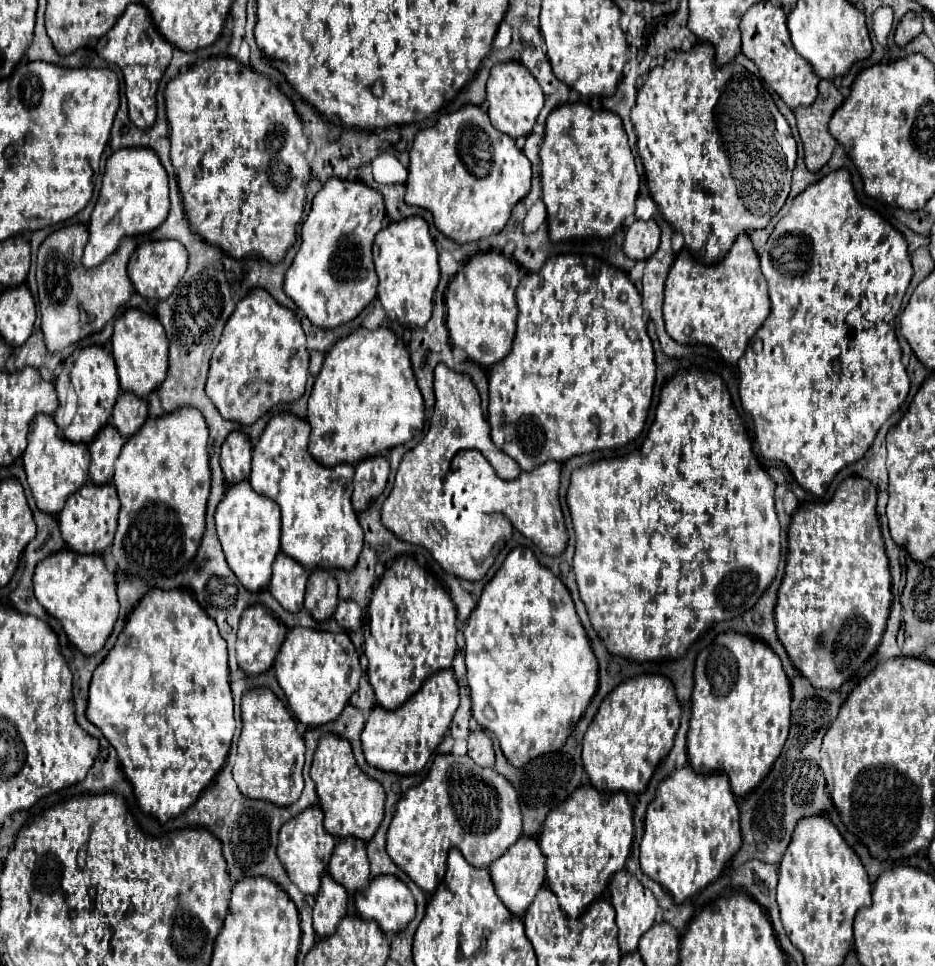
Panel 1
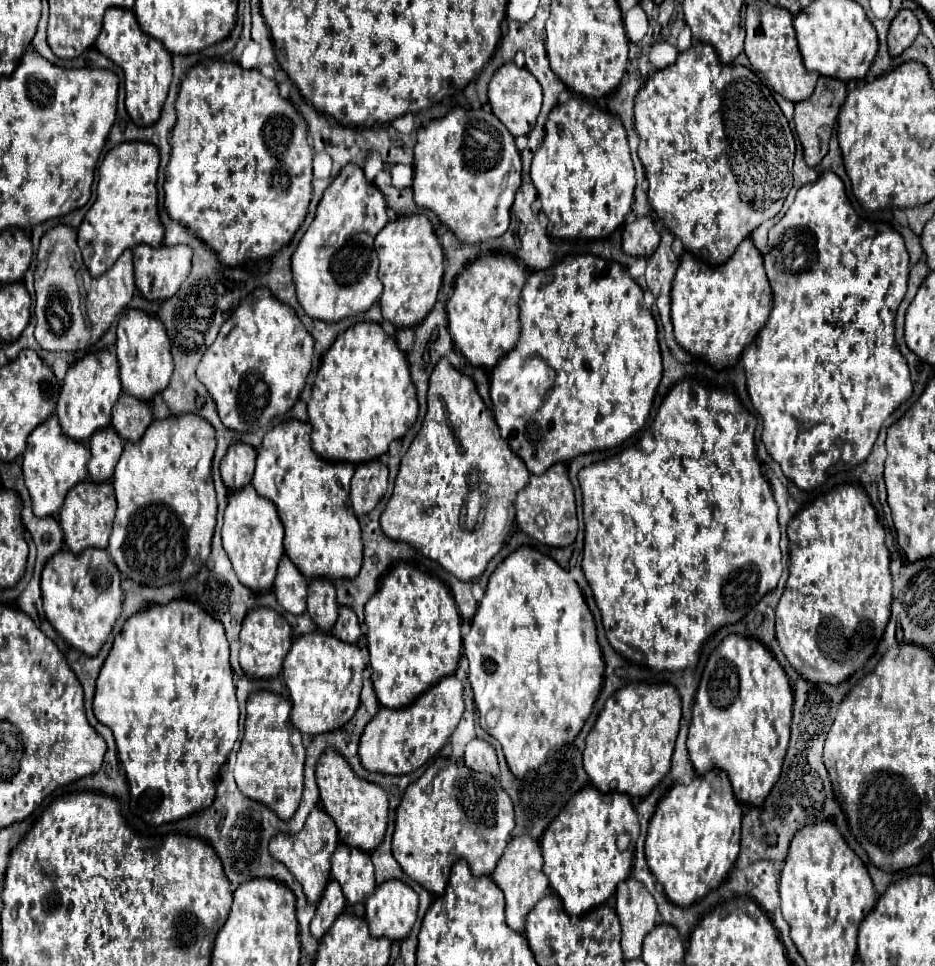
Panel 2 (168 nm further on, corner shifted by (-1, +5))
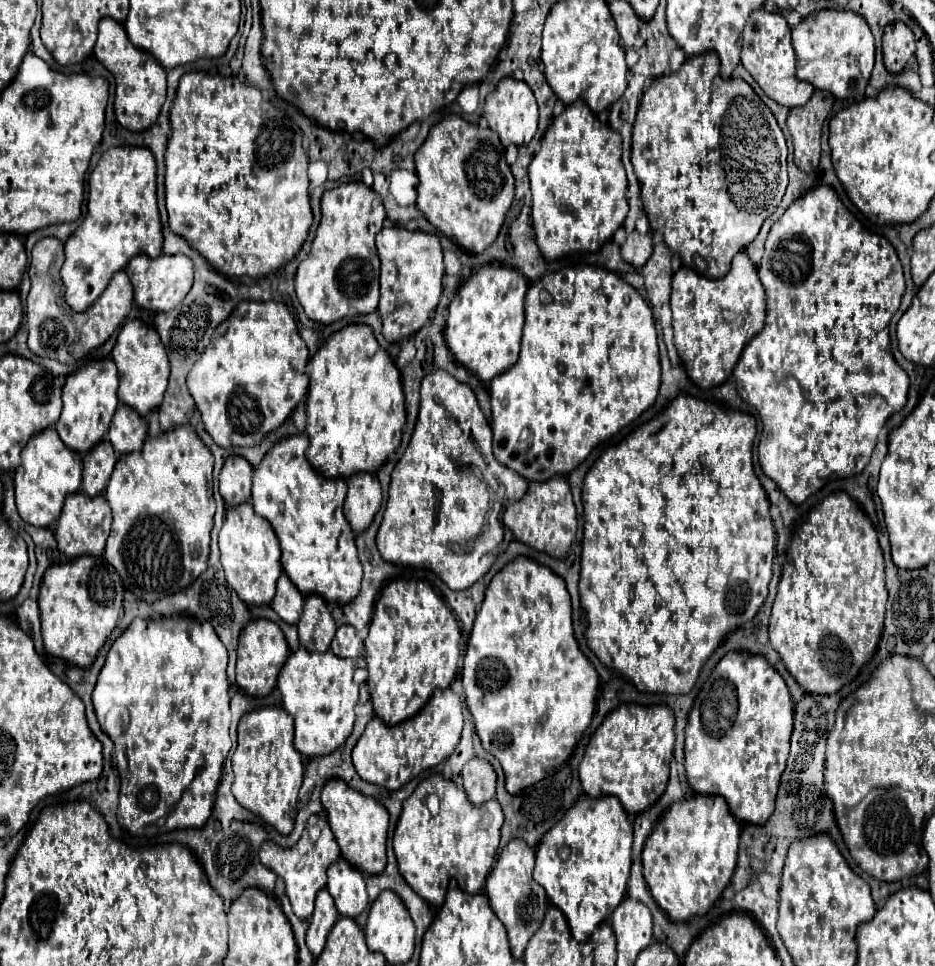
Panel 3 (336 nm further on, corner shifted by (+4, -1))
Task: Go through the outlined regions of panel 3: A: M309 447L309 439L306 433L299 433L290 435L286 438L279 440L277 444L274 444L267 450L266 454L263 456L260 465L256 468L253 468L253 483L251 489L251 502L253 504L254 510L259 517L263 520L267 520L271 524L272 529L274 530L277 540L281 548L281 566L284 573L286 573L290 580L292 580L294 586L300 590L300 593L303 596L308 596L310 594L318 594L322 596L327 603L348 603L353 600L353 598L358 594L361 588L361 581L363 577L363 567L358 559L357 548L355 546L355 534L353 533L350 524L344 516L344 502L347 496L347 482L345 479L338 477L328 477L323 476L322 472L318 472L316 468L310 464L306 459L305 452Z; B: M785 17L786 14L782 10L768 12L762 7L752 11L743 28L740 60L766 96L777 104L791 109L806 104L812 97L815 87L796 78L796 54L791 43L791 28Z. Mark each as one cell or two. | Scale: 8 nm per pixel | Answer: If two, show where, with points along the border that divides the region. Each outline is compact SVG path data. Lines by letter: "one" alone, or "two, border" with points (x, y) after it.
A: one
B: one

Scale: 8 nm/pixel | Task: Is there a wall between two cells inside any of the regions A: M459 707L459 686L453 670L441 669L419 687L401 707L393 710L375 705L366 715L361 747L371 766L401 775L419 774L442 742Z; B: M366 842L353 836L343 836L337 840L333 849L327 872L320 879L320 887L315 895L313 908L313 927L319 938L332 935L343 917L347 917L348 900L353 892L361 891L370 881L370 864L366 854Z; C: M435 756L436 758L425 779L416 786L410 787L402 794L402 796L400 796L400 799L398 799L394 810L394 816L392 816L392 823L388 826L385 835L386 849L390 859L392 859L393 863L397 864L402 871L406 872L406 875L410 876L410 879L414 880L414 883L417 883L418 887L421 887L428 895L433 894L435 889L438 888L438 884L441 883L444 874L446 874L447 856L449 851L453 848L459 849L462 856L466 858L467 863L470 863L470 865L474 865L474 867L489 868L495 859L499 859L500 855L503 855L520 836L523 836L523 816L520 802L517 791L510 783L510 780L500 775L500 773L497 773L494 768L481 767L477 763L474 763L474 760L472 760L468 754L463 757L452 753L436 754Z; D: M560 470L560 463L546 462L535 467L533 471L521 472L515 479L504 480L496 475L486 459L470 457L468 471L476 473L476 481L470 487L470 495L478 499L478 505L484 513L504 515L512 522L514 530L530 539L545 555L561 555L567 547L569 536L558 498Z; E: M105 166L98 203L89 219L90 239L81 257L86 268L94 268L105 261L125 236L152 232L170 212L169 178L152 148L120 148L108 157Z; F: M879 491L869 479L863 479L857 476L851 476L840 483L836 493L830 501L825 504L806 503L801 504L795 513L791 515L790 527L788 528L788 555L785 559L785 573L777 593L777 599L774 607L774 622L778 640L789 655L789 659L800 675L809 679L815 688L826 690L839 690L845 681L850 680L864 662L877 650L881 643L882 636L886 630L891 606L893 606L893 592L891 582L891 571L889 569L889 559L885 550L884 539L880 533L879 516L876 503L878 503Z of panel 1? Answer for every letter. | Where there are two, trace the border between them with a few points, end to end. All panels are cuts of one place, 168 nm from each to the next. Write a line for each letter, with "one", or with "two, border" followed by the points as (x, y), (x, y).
A: one
B: two, border (328, 871), (339, 883), (350, 896)
C: one
D: one
E: one
F: one

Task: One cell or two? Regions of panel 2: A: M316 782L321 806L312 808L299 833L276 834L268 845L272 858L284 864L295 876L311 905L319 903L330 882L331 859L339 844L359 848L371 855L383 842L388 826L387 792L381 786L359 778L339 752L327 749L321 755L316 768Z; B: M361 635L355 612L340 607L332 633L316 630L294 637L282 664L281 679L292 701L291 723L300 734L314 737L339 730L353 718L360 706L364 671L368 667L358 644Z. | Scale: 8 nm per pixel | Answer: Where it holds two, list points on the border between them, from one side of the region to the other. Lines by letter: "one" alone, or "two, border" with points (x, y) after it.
A: two, border (321, 805), (333, 820), (340, 842)
B: two, border (331, 633), (348, 644), (358, 645)

